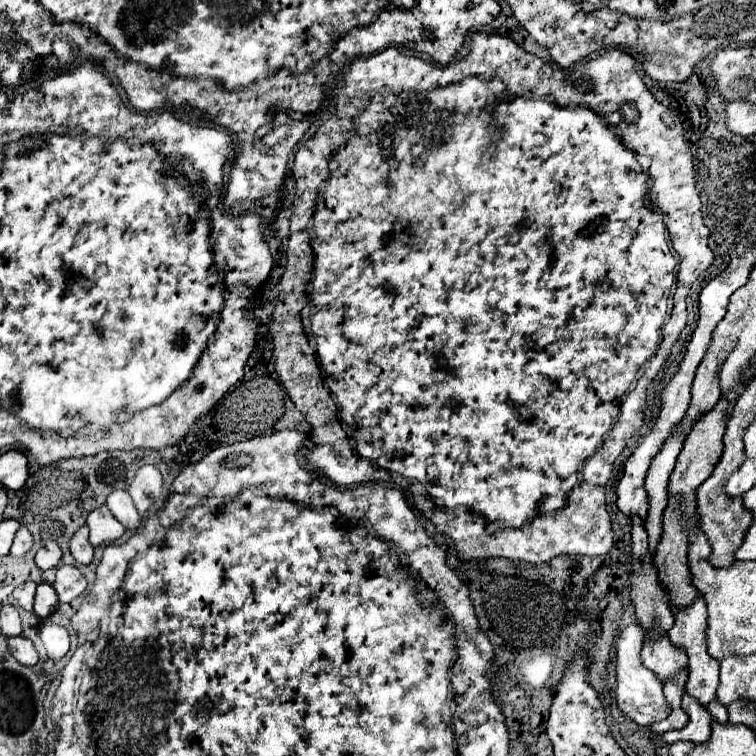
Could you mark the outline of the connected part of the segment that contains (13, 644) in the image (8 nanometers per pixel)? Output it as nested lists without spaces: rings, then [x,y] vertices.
[[[16,635],[14,639],[8,639],[8,647],[10,647],[10,653],[24,665],[28,667],[34,667],[38,663],[38,651],[34,647],[34,643],[30,643],[30,639],[22,637],[22,635]]]

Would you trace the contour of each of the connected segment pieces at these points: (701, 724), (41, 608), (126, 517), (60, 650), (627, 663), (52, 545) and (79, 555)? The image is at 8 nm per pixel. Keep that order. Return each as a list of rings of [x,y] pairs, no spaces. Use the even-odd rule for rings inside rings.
[[[692,699],[688,705],[688,715],[690,723],[684,729],[678,731],[668,731],[662,735],[666,743],[676,743],[676,741],[692,741],[692,743],[706,743],[710,739],[710,723],[712,715],[708,713],[706,707],[698,703],[698,699]]]
[[[40,583],[36,589],[36,599],[34,599],[34,613],[38,617],[48,617],[50,613],[54,613],[58,607],[58,595],[54,591],[52,585],[48,583]]]
[[[124,489],[112,491],[112,493],[108,495],[106,505],[108,505],[110,511],[116,515],[116,519],[118,519],[120,523],[124,523],[126,529],[132,529],[132,531],[134,531],[134,529],[140,527],[140,515],[138,515],[138,511],[136,511],[136,507],[134,507],[134,503],[132,503],[128,491],[124,491]]]
[[[44,625],[42,643],[44,643],[50,659],[62,659],[70,649],[70,635],[68,635],[66,627],[62,627],[62,625]]]
[[[628,625],[622,629],[618,641],[616,641],[616,679],[618,679],[618,689],[616,689],[616,699],[618,707],[622,713],[626,713],[632,721],[638,725],[652,725],[656,721],[662,721],[670,715],[670,705],[666,703],[666,697],[662,693],[662,683],[660,679],[642,665],[640,659],[640,649],[642,649],[642,627],[640,625]]]
[[[48,541],[44,547],[40,547],[36,551],[36,565],[42,571],[48,571],[48,569],[54,569],[60,565],[60,557],[62,557],[62,549],[58,547],[58,543]]]
[[[86,525],[80,527],[80,529],[74,533],[74,537],[72,537],[72,541],[70,541],[70,551],[72,551],[72,555],[74,555],[74,559],[76,559],[78,563],[88,565],[88,563],[92,561],[94,547],[92,547],[90,541],[88,541],[88,527],[86,527]]]

